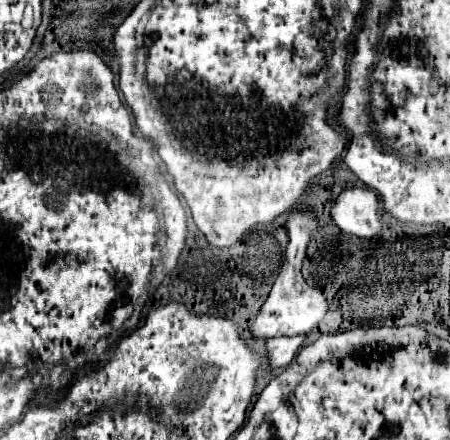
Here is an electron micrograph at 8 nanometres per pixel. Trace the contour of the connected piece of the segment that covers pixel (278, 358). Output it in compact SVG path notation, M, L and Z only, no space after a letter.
M307 335L269 339L269 341L265 343L269 367L271 367L271 369L283 369L283 367L287 367L287 365L293 361L293 357L297 355L297 351L299 351L299 347L303 345L305 339L307 339Z

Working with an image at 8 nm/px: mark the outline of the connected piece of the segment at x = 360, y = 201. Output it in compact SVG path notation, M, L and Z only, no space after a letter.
M345 189L331 207L333 223L357 237L375 237L381 231L379 201L371 189Z

